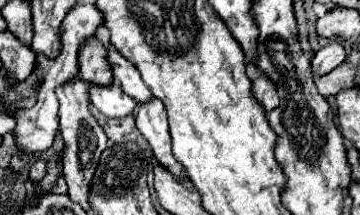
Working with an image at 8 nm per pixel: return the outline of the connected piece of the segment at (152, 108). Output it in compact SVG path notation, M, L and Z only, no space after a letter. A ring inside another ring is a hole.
M151 99L151 103L139 105L135 119L137 119L137 129L151 143L157 163L165 167L173 177L187 177L185 169L179 167L177 159L171 155L171 137L163 103L159 99Z

